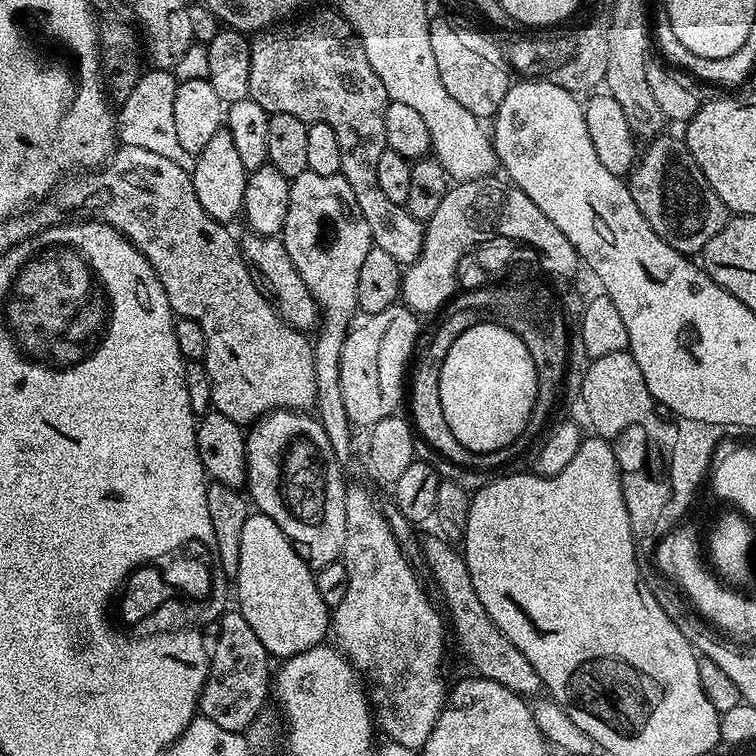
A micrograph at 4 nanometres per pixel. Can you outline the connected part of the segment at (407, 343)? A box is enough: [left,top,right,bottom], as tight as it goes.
[340,302,421,426]

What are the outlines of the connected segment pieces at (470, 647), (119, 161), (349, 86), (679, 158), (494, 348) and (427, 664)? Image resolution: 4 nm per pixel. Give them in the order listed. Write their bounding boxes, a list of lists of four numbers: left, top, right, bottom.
[[424,534,542,697],[55,145,315,426],[249,10,424,266],[626,134,730,254],[440,322,538,452],[330,485,448,751]]

